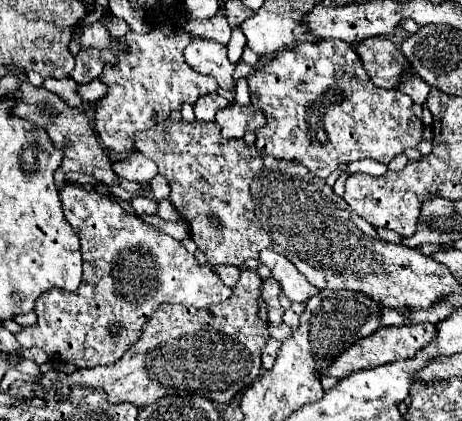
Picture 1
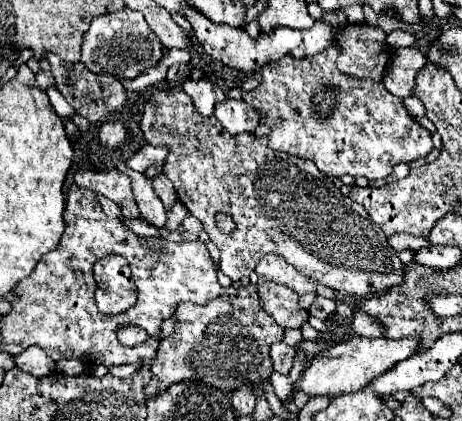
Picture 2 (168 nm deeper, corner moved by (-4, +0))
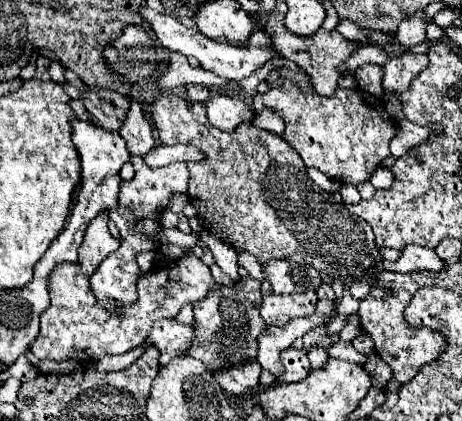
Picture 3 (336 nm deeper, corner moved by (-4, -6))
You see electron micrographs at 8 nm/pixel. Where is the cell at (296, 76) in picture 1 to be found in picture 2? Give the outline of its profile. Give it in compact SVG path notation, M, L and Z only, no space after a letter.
M329 47L305 59L287 55L259 69L263 79L257 89L243 93L243 101L253 105L261 115L261 125L267 125L271 129L271 133L267 135L269 145L275 151L287 151L291 155L311 159L327 177L363 175L367 179L385 179L393 173L395 165L427 157L433 149L431 133L405 109L403 99L387 93L387 89L383 89L383 83L339 73L337 57L339 49Z

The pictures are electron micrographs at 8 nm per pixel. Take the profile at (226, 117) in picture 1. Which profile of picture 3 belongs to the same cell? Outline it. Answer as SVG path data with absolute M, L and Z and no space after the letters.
M215 95L207 101L207 119L221 131L233 131L243 121L253 121L253 109L239 97Z

